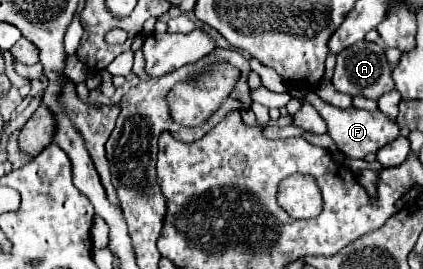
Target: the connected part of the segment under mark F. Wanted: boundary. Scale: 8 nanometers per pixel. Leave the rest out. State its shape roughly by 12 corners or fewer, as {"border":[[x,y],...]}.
{"border":[[315,91],[303,101],[325,119],[351,159],[377,153],[399,137],[381,111],[341,111]]}

